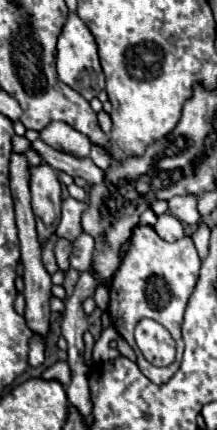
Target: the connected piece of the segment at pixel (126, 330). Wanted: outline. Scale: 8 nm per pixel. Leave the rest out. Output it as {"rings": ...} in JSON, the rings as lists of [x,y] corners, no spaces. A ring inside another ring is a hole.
{"rings":[[[135,226],[131,234],[131,248],[121,260],[117,272],[113,274],[113,284],[109,288],[111,302],[109,302],[109,316],[115,326],[115,330],[127,340],[127,344],[135,350],[137,354],[137,366],[141,372],[155,384],[165,384],[181,364],[183,356],[183,340],[181,340],[181,324],[183,324],[183,312],[187,306],[187,300],[195,288],[197,276],[199,276],[199,266],[201,260],[197,256],[197,250],[191,242],[189,236],[177,240],[177,242],[165,242],[157,236],[157,232],[151,226]],[[141,318],[151,318],[163,324],[175,338],[177,342],[177,358],[171,366],[159,368],[149,364],[141,350],[137,348],[133,340],[133,328]]]}

